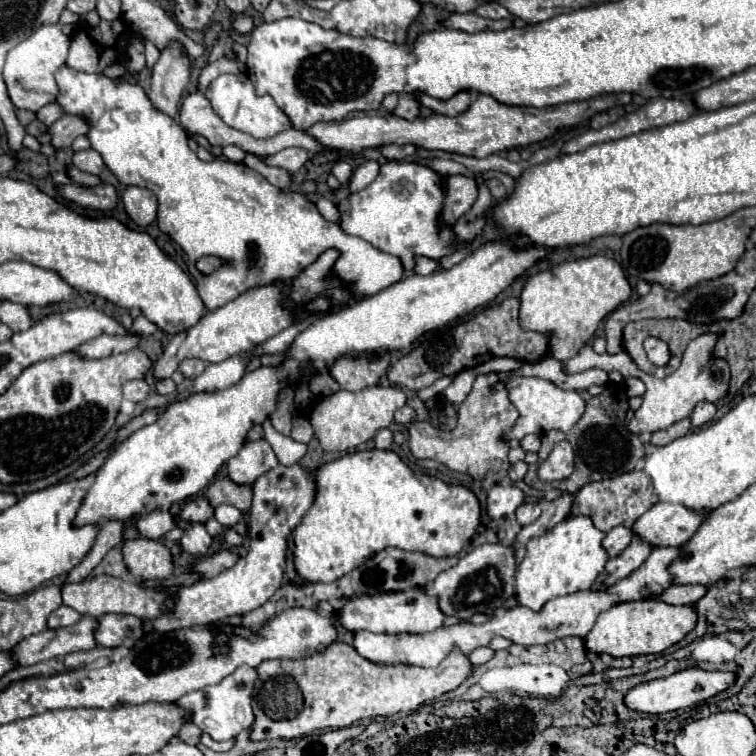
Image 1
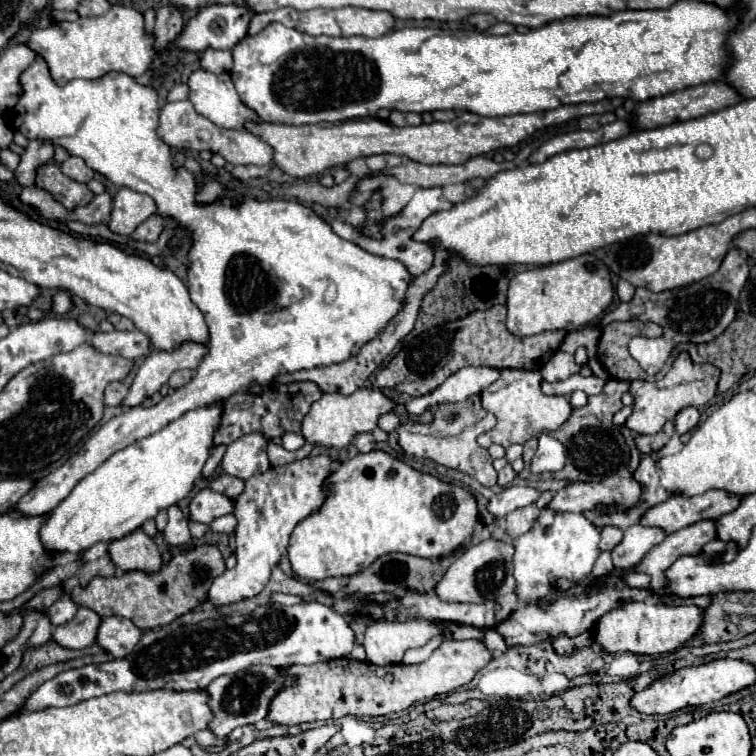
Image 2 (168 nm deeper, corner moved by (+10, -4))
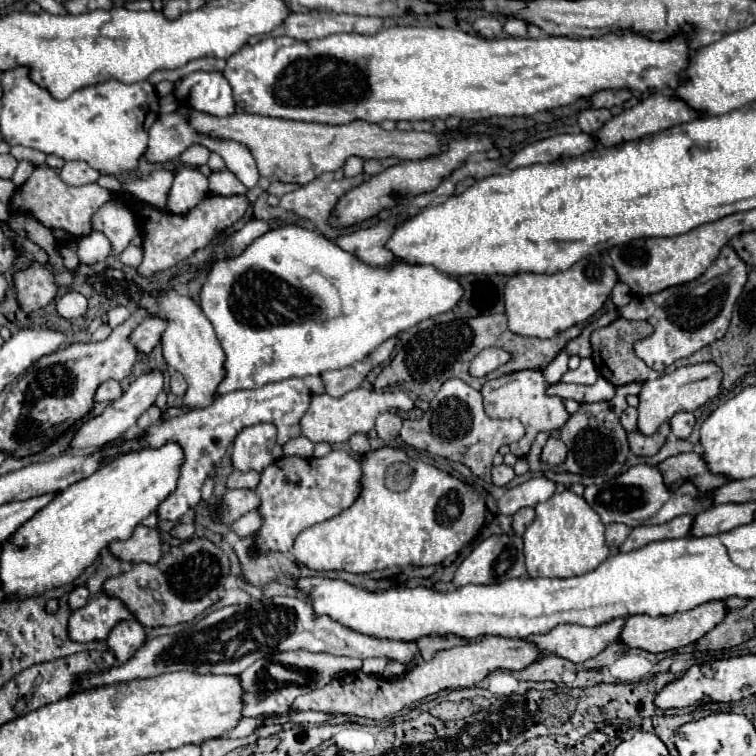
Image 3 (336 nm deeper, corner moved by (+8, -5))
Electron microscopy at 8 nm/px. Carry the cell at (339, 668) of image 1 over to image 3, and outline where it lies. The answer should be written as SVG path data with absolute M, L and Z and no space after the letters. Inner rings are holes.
M486 635L472 643L438 651L430 661L422 661L414 665L408 673L404 673L402 679L396 679L396 681L386 679L382 675L376 675L376 677L368 675L362 669L348 673L340 679L332 679L328 685L296 697L296 701L292 703L292 711L320 711L320 713L334 713L334 715L358 715L368 719L384 719L444 689L474 687L490 671L496 671L496 669L518 671L522 667L528 667L538 657L540 655L536 647L524 639L506 639L506 637Z

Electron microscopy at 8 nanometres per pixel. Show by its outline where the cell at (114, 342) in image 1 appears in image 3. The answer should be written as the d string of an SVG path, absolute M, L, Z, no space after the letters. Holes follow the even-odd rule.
M144 319L130 335L128 335L128 341L134 345L136 351L140 353L150 353L156 343L160 341L160 335L164 331L164 323L160 319Z

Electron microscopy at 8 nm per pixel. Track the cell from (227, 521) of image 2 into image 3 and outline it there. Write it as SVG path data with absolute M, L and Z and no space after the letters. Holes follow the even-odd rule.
M250 511L250 513L242 515L238 521L234 521L234 523L230 525L230 529L232 529L238 537L242 537L242 539L244 539L244 537L248 537L248 535L256 533L260 525L262 525L260 515L258 515L256 511Z

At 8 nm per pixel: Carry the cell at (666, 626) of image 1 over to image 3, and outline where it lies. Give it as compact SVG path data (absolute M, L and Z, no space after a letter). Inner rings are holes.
M708 601L704 605L698 605L690 611L684 613L674 613L674 615L660 615L660 617L650 617L650 615L630 615L624 619L624 627L620 631L620 641L628 647L644 649L650 653L664 653L664 651L674 651L678 647L684 647L688 643L698 641L702 635L706 635L712 627L716 627L726 615L726 607L722 601Z

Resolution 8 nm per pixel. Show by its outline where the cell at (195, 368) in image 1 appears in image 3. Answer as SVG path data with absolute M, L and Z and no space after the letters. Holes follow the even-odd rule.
M172 371L172 373L170 373L170 389L172 389L172 393L178 395L178 397L184 397L184 393L186 393L186 389L188 389L188 383L184 381L184 377L182 377L178 371Z

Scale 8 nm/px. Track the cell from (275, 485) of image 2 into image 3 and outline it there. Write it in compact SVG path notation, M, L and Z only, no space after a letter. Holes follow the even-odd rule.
M330 451L328 455L316 457L282 457L260 473L260 483L254 493L260 497L258 513L262 517L262 527L256 531L250 555L270 551L290 551L296 535L316 523L322 523L354 503L358 497L358 481L362 469L358 459L350 457L346 451Z

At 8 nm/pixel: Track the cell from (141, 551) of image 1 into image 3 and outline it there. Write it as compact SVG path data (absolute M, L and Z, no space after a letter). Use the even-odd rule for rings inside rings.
M138 525L130 539L126 541L114 541L110 543L110 553L128 563L158 563L162 557L162 543L158 529L148 529L144 525Z

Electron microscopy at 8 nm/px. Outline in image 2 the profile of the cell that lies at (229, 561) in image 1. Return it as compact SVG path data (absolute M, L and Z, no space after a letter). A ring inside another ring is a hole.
M202 544L186 552L176 554L168 564L164 564L154 574L144 574L140 570L124 572L122 576L102 578L96 576L82 594L74 594L74 602L94 610L100 616L122 616L132 620L138 628L156 628L174 622L182 614L194 610L208 598L212 580L224 572L224 558L220 550L212 544Z

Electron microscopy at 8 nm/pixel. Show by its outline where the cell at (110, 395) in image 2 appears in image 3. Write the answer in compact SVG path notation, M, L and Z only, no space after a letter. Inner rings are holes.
M106 381L106 383L102 383L102 385L98 387L98 391L96 391L96 401L112 403L112 401L116 401L120 395L122 395L120 383L118 383L118 381Z

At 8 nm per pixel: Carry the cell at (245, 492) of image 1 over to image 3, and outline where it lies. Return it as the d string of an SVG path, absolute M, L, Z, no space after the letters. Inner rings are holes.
M232 471L226 487L238 487L238 489L254 489L258 485L258 473L256 471L248 471L248 473L240 473L240 471Z

